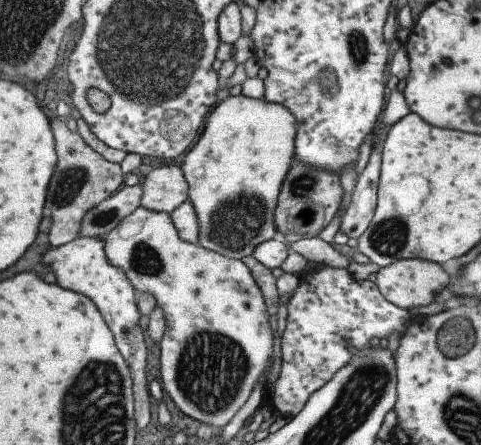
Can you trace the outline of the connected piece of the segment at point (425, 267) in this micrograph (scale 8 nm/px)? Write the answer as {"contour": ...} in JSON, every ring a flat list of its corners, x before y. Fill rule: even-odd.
{"contour":[[407,258,380,268,376,277,381,293,384,293,390,302,403,309,433,303,451,283,450,277,439,263,421,258]]}

